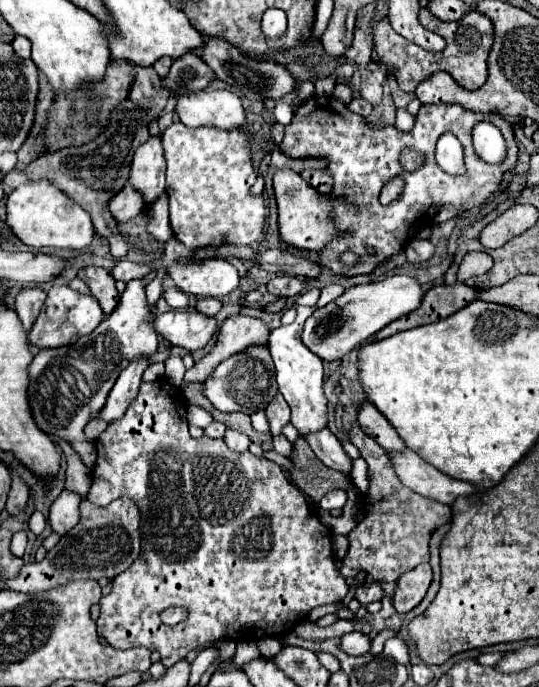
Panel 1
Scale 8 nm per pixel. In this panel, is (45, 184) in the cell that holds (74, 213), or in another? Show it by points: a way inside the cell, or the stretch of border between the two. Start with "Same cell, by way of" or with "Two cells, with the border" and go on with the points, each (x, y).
Same cell, by way of (58, 202)

